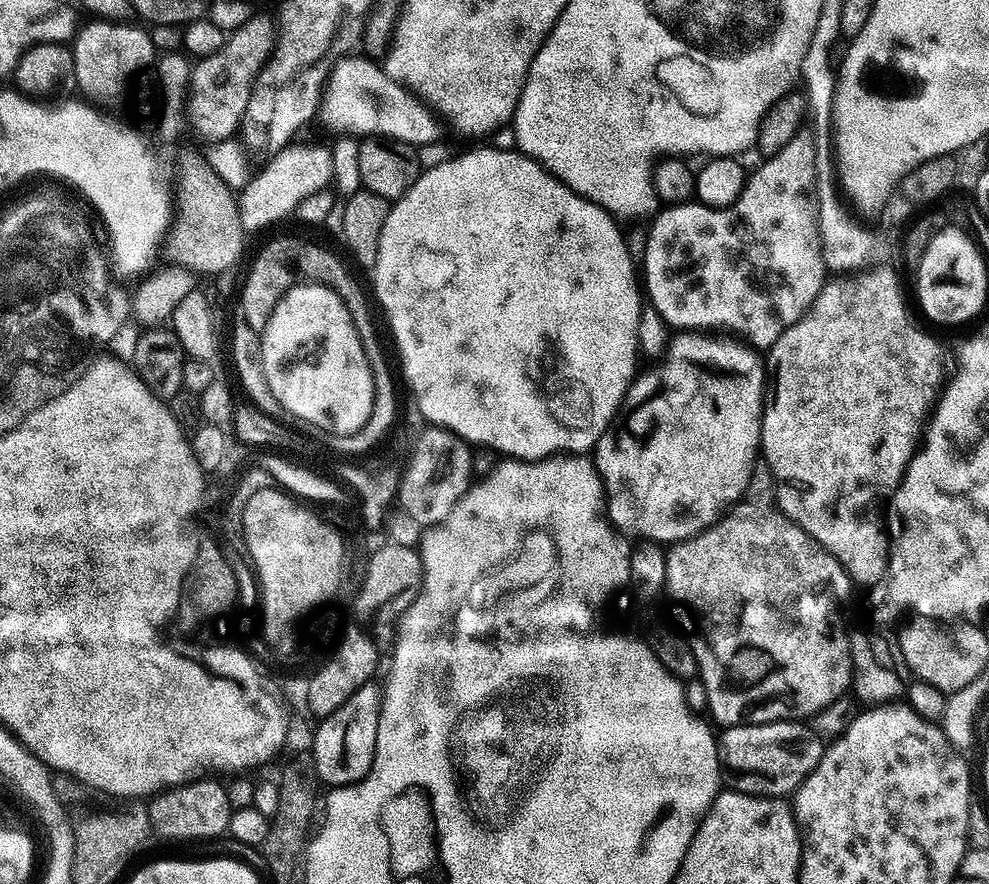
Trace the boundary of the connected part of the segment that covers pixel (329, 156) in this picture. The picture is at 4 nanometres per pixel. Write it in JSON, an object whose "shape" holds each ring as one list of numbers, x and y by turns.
{"shape":[[289,144,273,153,266,168,256,173,241,189,237,204,240,225,245,233,252,234,295,213,296,208,311,194,325,191,334,181,333,154,329,147,298,146]]}

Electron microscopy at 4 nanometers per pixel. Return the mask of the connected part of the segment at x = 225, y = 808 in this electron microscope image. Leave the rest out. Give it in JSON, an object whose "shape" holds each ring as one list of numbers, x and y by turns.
{"shape":[[216,778,190,780,156,793,147,801,148,822,153,833,168,840,208,840,211,836,224,836,233,814,228,803,228,789]]}

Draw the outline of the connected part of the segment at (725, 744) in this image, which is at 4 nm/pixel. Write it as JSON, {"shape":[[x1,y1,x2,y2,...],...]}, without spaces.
{"shape":[[772,718,747,725,748,741,744,744,744,724,723,729,716,741,723,783,734,792,751,792,758,796,791,793,818,766,826,747,825,741,796,718]]}

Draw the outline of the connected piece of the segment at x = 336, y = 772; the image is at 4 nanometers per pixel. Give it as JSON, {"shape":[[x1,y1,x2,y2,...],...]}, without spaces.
{"shape":[[369,682,354,690,334,714,323,717,315,725,316,733,310,753,316,778,321,785,341,788,344,784,353,784,362,779,372,768,374,746,378,742,378,714,382,688,379,683]]}

